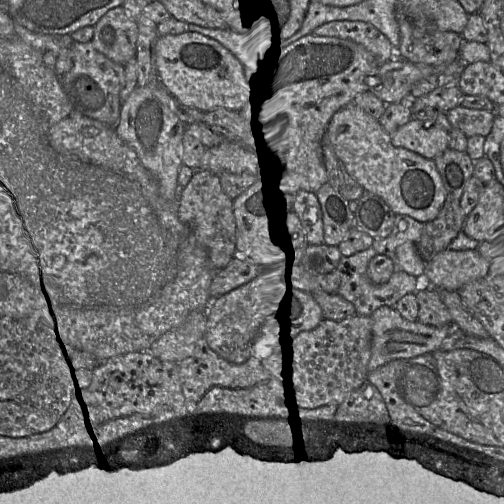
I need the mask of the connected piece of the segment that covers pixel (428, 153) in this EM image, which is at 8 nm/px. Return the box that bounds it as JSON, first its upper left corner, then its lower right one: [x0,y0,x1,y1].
[391,118,450,159]

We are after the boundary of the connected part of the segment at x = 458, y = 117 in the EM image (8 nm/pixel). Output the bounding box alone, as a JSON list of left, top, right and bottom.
[446,107,496,138]

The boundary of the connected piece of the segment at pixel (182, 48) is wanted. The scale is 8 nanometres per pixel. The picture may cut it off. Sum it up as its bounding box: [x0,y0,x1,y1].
[153,31,252,112]

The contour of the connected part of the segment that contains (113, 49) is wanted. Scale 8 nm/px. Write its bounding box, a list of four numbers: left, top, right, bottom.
[90,6,138,65]

